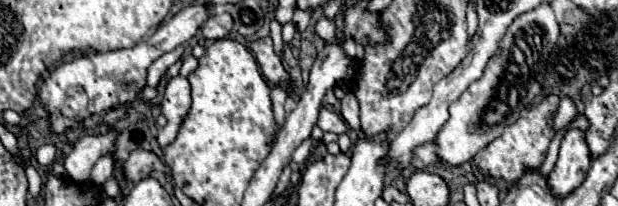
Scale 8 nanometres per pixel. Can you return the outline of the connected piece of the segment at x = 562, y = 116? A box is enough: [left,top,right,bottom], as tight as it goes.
[553,96,577,132]

